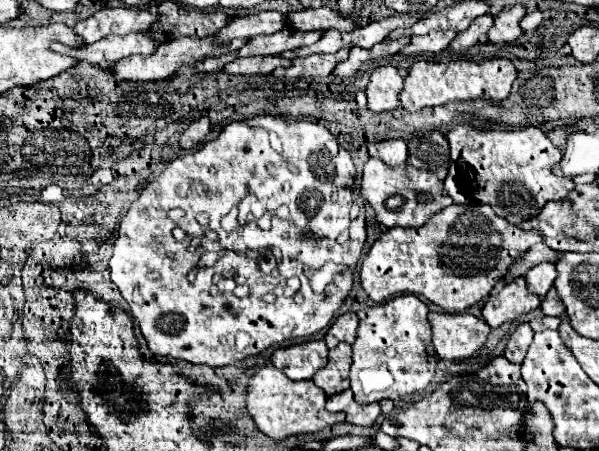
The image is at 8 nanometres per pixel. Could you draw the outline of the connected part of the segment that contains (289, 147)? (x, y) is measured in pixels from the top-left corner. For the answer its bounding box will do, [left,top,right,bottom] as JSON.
[110,115,366,367]

